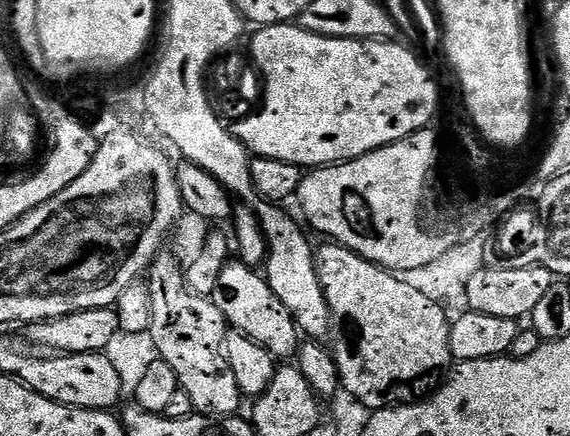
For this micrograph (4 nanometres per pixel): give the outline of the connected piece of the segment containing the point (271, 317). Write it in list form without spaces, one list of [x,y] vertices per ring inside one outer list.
[[[241,261],[227,262],[220,273],[220,281],[212,296],[216,309],[226,318],[227,324],[233,330],[247,335],[252,341],[264,349],[275,361],[290,361],[297,356],[300,346],[300,332],[294,322],[292,313],[284,306],[284,301],[272,293],[265,274],[255,268],[247,267]]]

